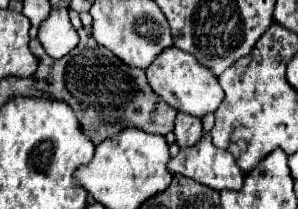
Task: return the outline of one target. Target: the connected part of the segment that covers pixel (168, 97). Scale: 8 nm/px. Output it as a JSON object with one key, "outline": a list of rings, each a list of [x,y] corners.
{"outline":[[[172,47],[168,51],[164,49],[164,53],[160,53],[160,57],[146,71],[146,77],[148,77],[152,91],[164,103],[168,103],[176,111],[194,115],[198,119],[202,119],[206,113],[214,113],[224,97],[224,91],[220,89],[218,79],[212,73],[208,73],[208,69],[198,65],[198,61],[190,53],[184,53],[176,47]]]}

